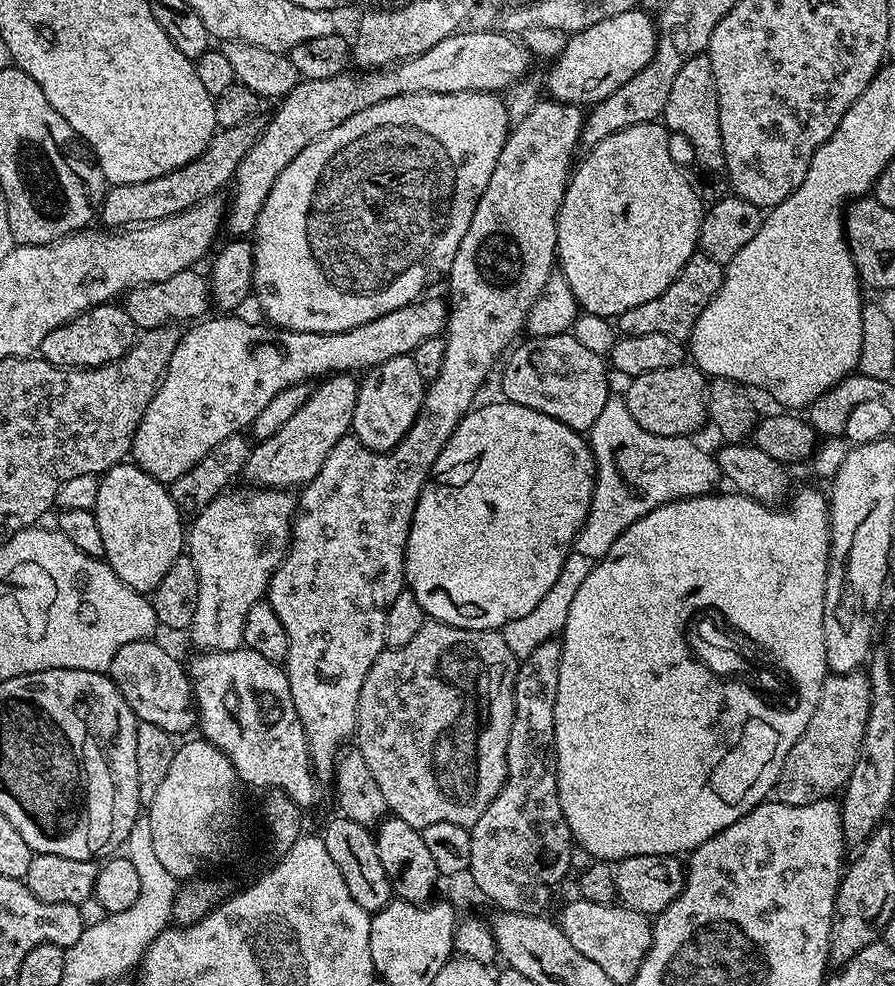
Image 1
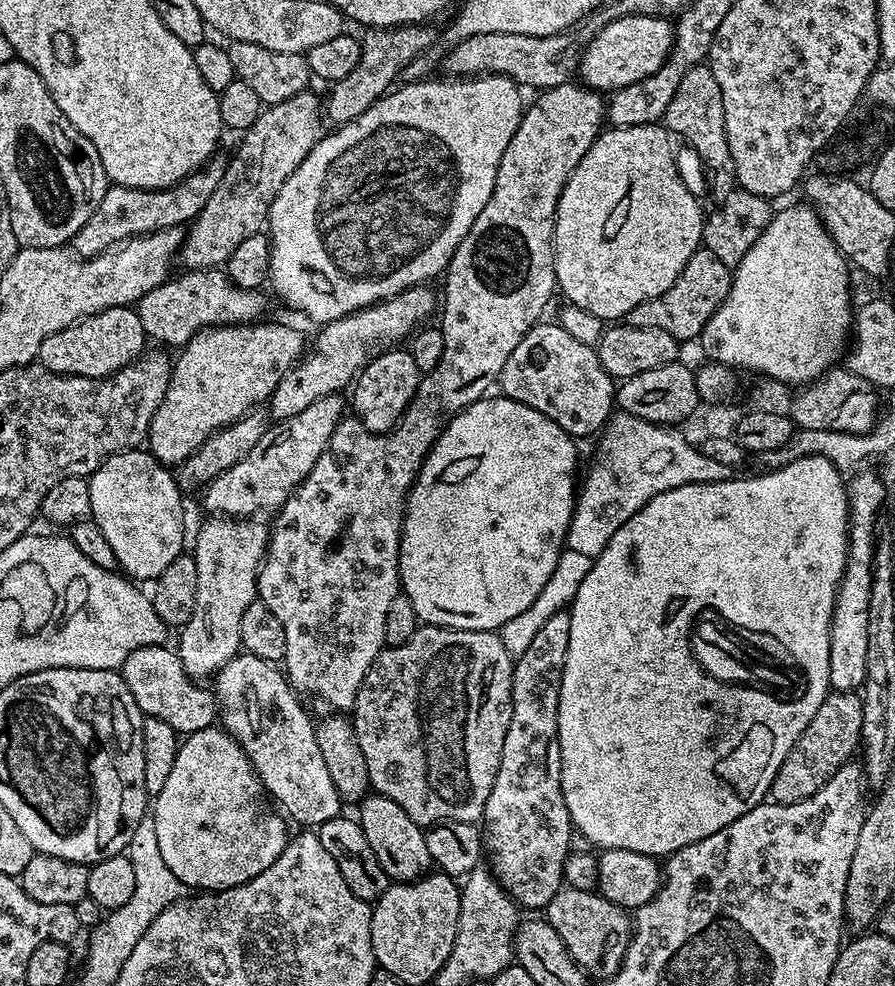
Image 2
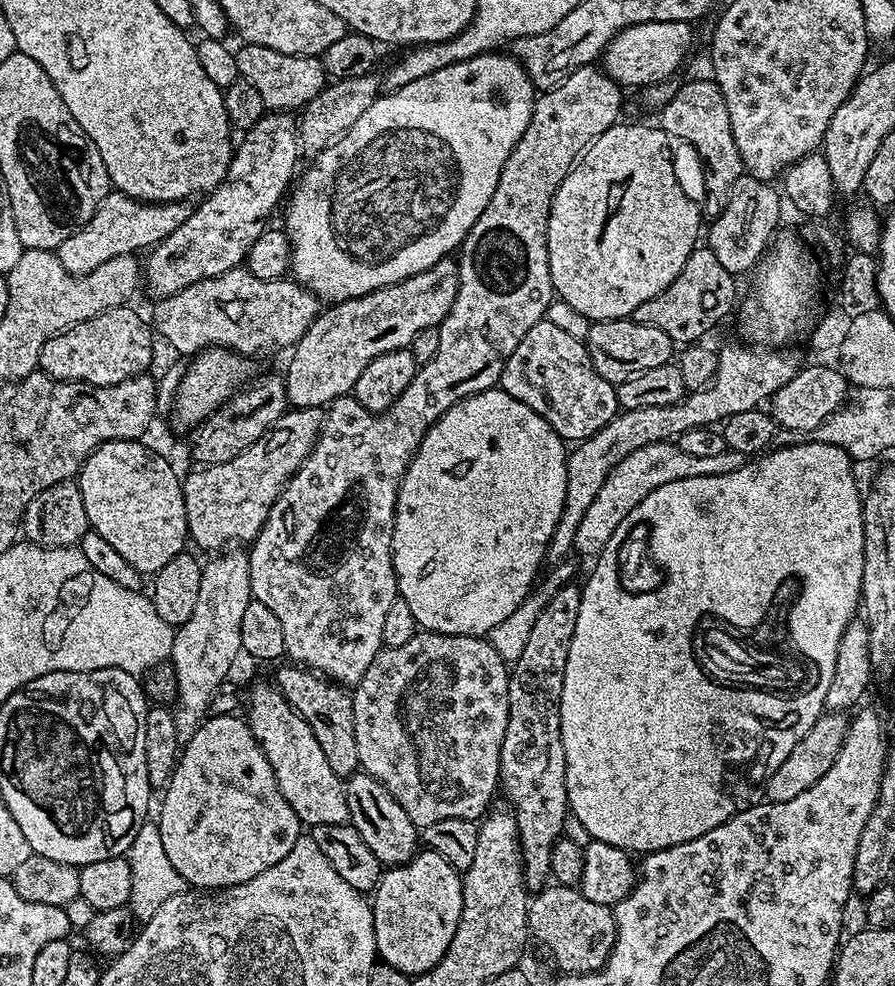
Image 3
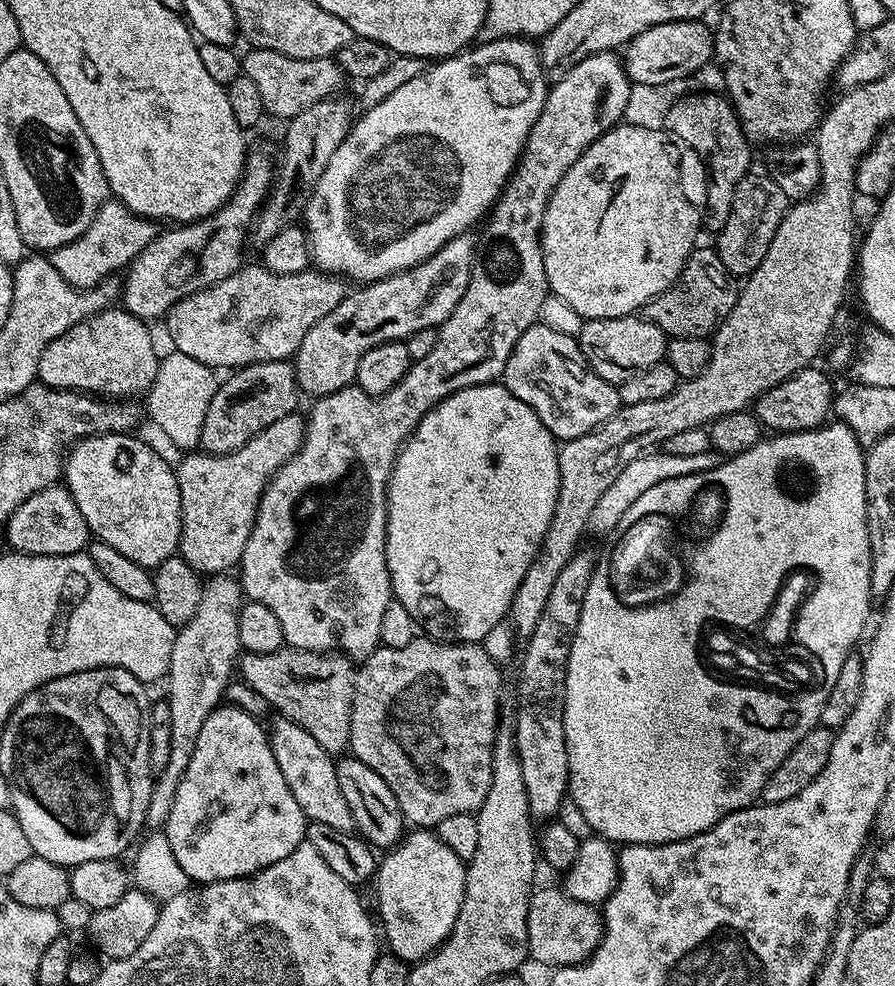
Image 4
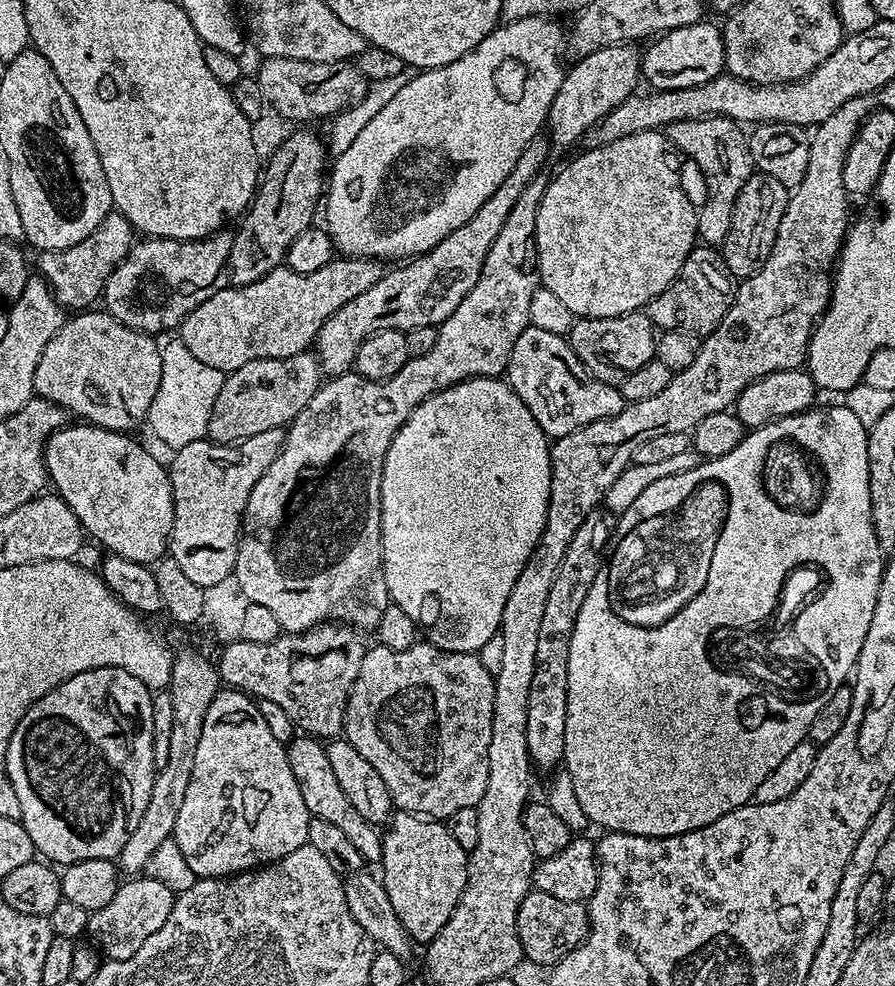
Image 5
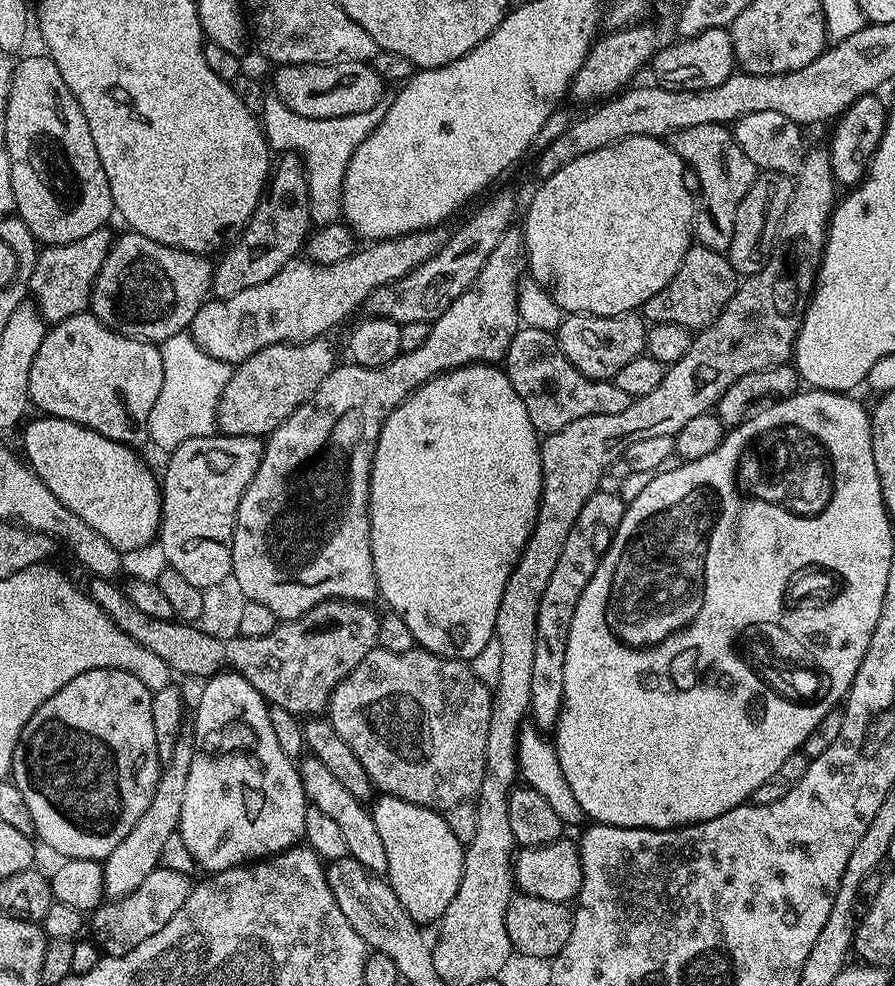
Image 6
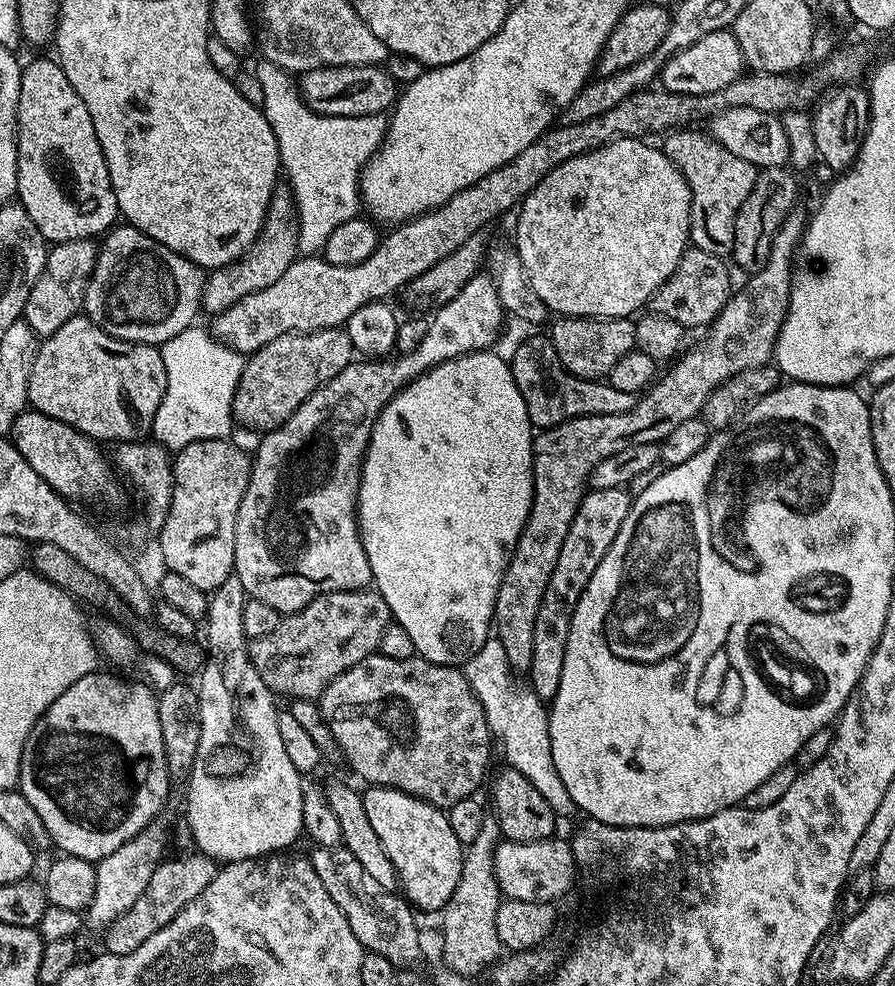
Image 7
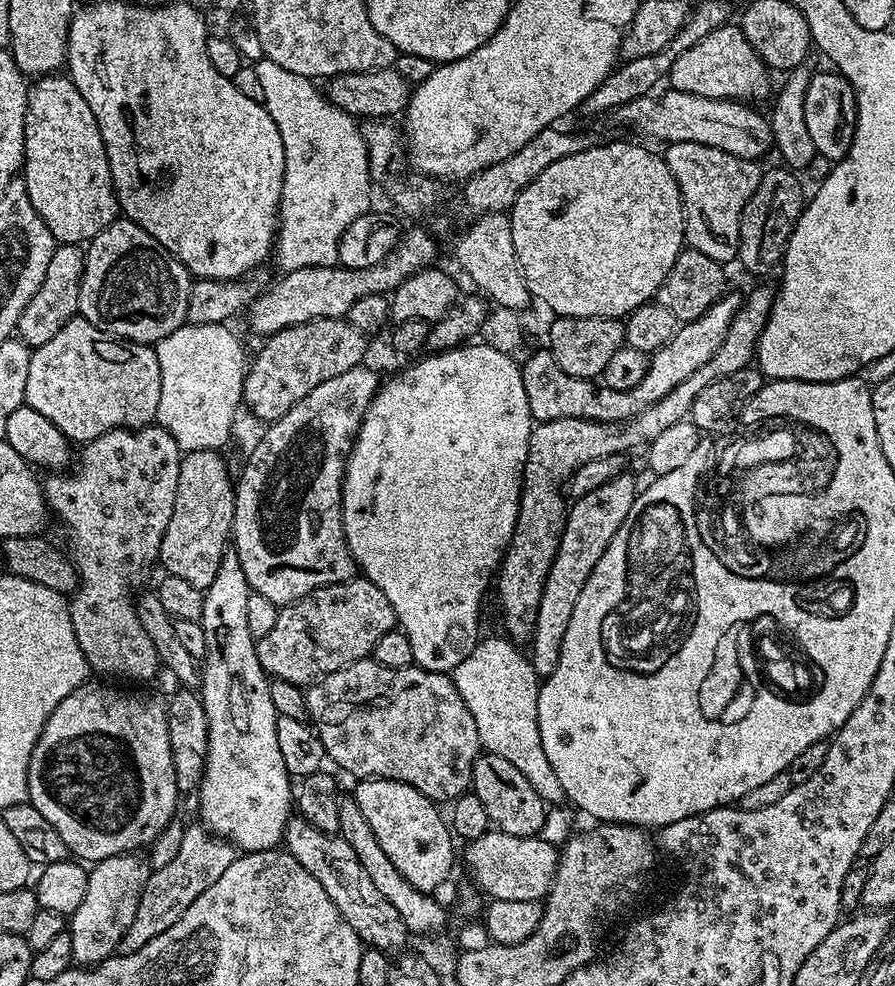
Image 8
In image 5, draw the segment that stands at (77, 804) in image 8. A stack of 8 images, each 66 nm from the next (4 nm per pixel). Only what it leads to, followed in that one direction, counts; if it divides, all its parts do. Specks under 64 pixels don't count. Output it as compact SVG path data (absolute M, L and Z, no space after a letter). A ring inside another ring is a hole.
M91 668L50 689L22 714L10 738L2 768L22 805L19 821L45 861L67 866L90 858L119 857L126 838L130 838L142 818L142 810L146 810L146 802L150 802L150 790L156 777L152 698L149 688L142 686L134 674L126 674L126 670Z

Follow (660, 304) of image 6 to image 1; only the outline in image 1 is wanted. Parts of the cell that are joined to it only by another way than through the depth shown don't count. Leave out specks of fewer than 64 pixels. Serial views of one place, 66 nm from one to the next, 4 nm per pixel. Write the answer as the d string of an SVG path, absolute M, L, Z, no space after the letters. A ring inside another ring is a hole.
M697 251L696 255L686 262L686 266L682 266L678 278L674 278L674 282L670 282L670 286L666 286L666 290L662 290L658 298L650 298L650 302L641 302L639 306L633 306L631 310L615 317L614 323L619 335L670 334L670 338L678 338L681 342L691 341L692 331L702 310L710 306L714 294L718 294L722 286L724 270L725 265L714 262L714 258Z

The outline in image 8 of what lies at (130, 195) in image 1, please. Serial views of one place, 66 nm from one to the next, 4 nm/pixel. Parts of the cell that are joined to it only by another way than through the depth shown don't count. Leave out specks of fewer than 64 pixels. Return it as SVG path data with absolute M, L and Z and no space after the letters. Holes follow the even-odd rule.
M57 244L54 254L50 254L46 275L34 293L34 298L26 302L26 310L22 310L16 323L15 335L26 347L35 350L38 346L46 346L46 342L50 342L50 338L54 338L54 334L58 334L58 330L62 330L62 326L66 326L66 322L70 322L79 313L80 279L84 273L84 254L85 249L79 244Z

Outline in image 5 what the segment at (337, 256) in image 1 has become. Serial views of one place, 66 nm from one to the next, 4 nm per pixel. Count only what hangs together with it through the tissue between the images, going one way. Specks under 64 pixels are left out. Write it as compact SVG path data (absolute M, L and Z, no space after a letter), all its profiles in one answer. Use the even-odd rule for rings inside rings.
M527 16L496 27L489 36L482 38L478 46L474 46L474 50L462 54L458 62L450 62L450 66L441 68L417 71L412 80L406 82L406 86L402 86L402 90L398 90L398 94L394 94L394 98L390 98L386 106L382 106L382 111L374 114L374 119L363 130L358 130L358 138L354 138L354 142L350 142L350 146L346 146L346 150L331 161L330 175L326 180L326 195L322 200L322 220L324 216L323 223L326 225L329 241L337 253L345 257L367 256L370 260L381 262L400 262L405 258L415 258L438 246L442 238L446 238L454 230L458 230L458 226L470 222L470 218L478 214L486 198L490 198L490 194L494 194L494 190L502 186L506 174L514 170L514 162L518 162L530 138L541 135L542 129L548 123L548 111L554 102L554 94L558 94L558 86L562 86L566 71L565 65L560 65L562 28L560 32L554 21L555 19L547 16Z

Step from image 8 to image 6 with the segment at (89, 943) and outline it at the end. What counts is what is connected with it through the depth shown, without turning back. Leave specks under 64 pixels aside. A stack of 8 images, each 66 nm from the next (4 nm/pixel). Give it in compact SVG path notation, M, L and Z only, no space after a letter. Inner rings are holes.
M181 742L174 746L174 754L168 764L163 765L158 778L158 786L154 790L154 798L150 798L150 806L138 822L134 822L134 830L114 846L114 850L103 860L104 895L108 898L119 898L130 894L142 886L148 875L155 868L161 867L162 857L166 850L166 842L170 834L180 827L182 818L182 801L186 794L186 782L190 775L190 762L196 753L191 743Z

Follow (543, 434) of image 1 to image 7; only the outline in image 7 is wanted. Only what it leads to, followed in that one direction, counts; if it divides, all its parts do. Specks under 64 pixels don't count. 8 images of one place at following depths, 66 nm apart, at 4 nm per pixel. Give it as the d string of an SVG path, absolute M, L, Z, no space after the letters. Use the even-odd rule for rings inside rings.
M485 350L482 352L467 352L464 356L459 356L457 360L447 360L438 366L434 366L429 372L424 372L421 376L415 376L404 389L388 401L385 408L380 411L378 418L372 427L372 433L368 439L368 448L364 451L364 464L360 467L360 492L356 496L356 522L360 525L360 538L362 546L366 550L366 558L370 562L370 570L372 571L372 584L375 591L380 593L380 597L386 602L388 609L392 611L392 620L398 626L402 626L402 630L406 630L406 634L410 634L410 639L414 642L414 650L416 655L424 660L429 660L435 664L451 664L453 666L463 666L467 660L474 658L474 654L478 654L478 650L482 650L482 646L490 639L490 633L493 631L492 615L494 614L494 606L498 598L498 586L502 586L502 574L506 574L508 563L512 557L512 551L516 549L518 538L522 534L522 530L528 521L528 515L532 509L532 499L534 498L534 482L532 481L532 441L534 439L534 425L528 416L526 410L526 402L522 398L522 394L518 390L518 386L514 382L514 374L512 373L511 363L507 359L504 360L496 353L496 350Z

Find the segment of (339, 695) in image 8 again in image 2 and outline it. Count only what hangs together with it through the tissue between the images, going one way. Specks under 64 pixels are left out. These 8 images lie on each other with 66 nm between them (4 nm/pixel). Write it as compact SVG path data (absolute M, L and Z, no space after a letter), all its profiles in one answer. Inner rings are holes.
M434 624L417 627L416 632L402 646L384 647L374 658L366 678L356 695L356 705L350 709L352 725L356 727L356 741L362 746L362 755L366 757L368 782L373 793L390 798L422 826L438 824L442 820L470 822L476 824L484 815L486 798L494 786L494 778L500 769L502 742L506 742L506 730L510 730L512 713L512 666L513 657L508 655L506 646L502 646L496 632L479 632L478 630L458 630L457 628L438 628Z

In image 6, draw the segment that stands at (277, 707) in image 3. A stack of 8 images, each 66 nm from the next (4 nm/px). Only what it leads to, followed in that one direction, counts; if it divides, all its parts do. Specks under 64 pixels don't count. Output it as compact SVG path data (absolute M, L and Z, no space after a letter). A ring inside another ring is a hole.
M308 754L299 761L298 767L304 795L308 797L309 805L322 810L322 814L334 818L334 822L342 826L342 834L346 834L348 856L356 860L368 872L387 873L386 846L382 846L382 834L378 834L378 826L374 826L371 811L361 800L354 798L354 794L350 794L350 790L346 790L346 786L342 786L342 782L334 778L334 774L330 774L326 762L318 762L316 756Z

